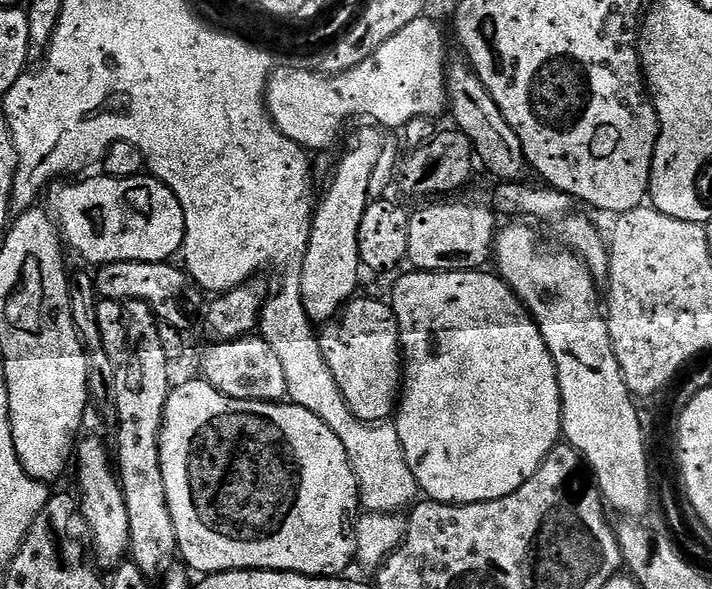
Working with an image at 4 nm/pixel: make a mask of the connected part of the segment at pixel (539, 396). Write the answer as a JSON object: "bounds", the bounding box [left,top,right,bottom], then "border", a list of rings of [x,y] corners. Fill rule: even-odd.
{"bounds":[390,270,564,504],"border":[[[408,270],[405,276],[395,277],[396,285],[393,286],[392,297],[390,297],[392,313],[396,316],[400,327],[400,347],[403,349],[402,391],[394,413],[394,423],[398,430],[398,438],[402,442],[402,450],[406,454],[406,462],[414,474],[419,491],[427,499],[437,500],[439,504],[490,502],[498,498],[506,498],[506,494],[514,494],[514,490],[518,490],[518,486],[522,486],[535,474],[538,466],[542,466],[552,447],[562,440],[564,423],[562,398],[558,386],[556,363],[546,346],[546,338],[542,338],[539,326],[532,320],[524,303],[512,293],[511,288],[500,279],[499,275],[489,272],[488,270],[478,272]]]}

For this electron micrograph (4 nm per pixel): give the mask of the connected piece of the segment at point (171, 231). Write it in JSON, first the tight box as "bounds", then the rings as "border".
{"bounds":[52,174,184,266],"border":[[[97,174],[92,176],[89,180],[80,180],[77,184],[68,184],[65,188],[60,188],[52,196],[52,212],[60,219],[60,228],[64,231],[64,240],[72,248],[77,248],[80,251],[80,256],[84,260],[89,260],[92,266],[99,266],[102,264],[113,264],[114,262],[126,262],[133,260],[134,262],[150,262],[151,264],[163,264],[173,259],[172,255],[179,253],[184,247],[184,215],[182,214],[182,206],[178,202],[175,194],[168,189],[161,180],[156,179],[151,174],[141,174],[134,178],[114,178],[113,176],[106,176]]]}

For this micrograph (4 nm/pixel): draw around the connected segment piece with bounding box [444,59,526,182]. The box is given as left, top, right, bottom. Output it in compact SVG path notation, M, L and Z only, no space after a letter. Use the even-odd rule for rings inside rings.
M453 59L447 65L444 85L448 88L448 104L450 105L450 116L456 119L455 127L466 138L470 138L472 151L482 163L488 167L488 172L500 182L516 182L520 176L526 172L526 161L524 158L524 143L514 134L510 122L502 118L502 110L498 110L498 102L490 98L490 90L478 78L478 74L473 70L471 64L463 59Z

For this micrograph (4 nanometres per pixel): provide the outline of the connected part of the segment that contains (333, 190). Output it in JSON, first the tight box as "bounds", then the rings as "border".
{"bounds":[300,124,386,326],"border":[[[369,124],[356,131],[348,140],[348,150],[341,158],[336,172],[324,192],[324,197],[319,197],[312,217],[312,229],[306,246],[306,254],[302,262],[300,275],[300,293],[302,302],[309,320],[323,326],[329,320],[335,320],[340,315],[341,308],[357,295],[356,287],[360,284],[362,265],[358,254],[358,226],[362,226],[362,214],[366,214],[370,203],[369,190],[372,173],[378,164],[386,138],[383,131],[375,125]]]}

